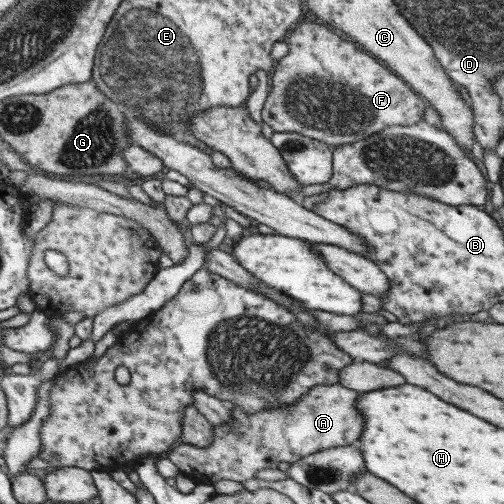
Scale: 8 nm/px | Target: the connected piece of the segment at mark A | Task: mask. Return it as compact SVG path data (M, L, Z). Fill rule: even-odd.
M339 383L321 384L312 387L289 407L248 413L235 405L231 407L234 421L215 426L216 438L208 447L178 443L167 453L167 458L195 484L212 484L219 480L243 484L255 479L260 470L279 468L279 462L292 464L326 448L356 443L363 428L363 417L357 407L359 394Z

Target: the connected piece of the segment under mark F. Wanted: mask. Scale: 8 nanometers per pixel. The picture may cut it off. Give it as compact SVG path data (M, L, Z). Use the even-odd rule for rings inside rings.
M301 23L296 26L296 29L290 34L290 38L287 41L290 51L286 56L277 61L277 67L272 74L272 88L269 93L267 102L265 103L264 110L262 111L263 122L271 126L274 133L276 132L294 132L301 136L312 137L313 140L330 144L331 146L341 144L351 144L357 142L362 138L371 136L376 132L385 130L389 126L394 124L400 124L401 126L415 124L422 120L423 111L429 104L412 91L397 75L392 73L387 67L385 67L380 61L377 61L373 56L366 52L359 52L353 44L349 42L343 42L339 36L335 36L331 30L327 30L327 27L319 26L316 23Z

